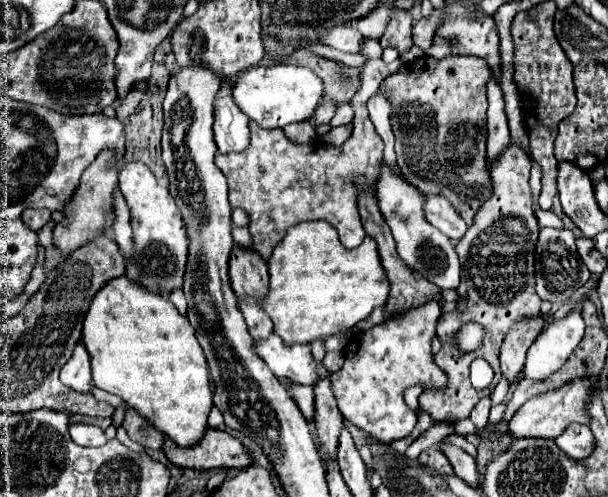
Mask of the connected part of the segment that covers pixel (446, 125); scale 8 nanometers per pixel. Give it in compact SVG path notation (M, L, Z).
M423 56L411 64L399 68L399 72L387 76L379 88L387 92L391 104L391 126L395 134L395 152L397 164L403 172L403 178L419 188L423 194L441 194L445 196L455 212L467 222L473 224L473 216L479 206L489 198L491 176L487 172L485 160L485 142L487 142L487 80L489 66L473 56L455 56L435 60Z

